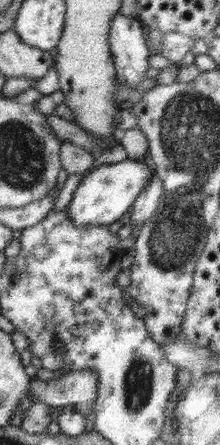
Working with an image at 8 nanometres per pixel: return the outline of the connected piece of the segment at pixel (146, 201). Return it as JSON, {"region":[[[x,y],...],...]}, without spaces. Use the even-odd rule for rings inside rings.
{"region":[[[154,175],[144,186],[144,190],[140,190],[140,194],[136,196],[136,200],[131,206],[131,214],[125,223],[130,228],[144,226],[144,222],[148,222],[148,218],[156,212],[161,193],[162,184],[160,184],[160,179]]]}

